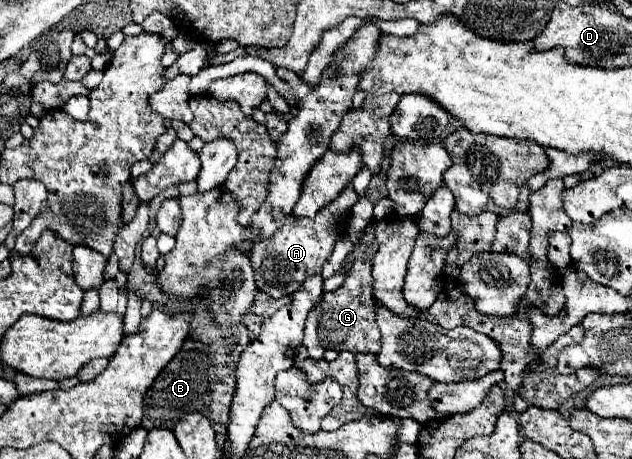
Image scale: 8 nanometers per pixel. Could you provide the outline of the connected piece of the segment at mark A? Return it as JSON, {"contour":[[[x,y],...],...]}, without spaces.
{"contour":[[[346,187],[336,201],[322,207],[314,219],[294,219],[292,215],[286,217],[286,223],[268,239],[260,239],[254,243],[250,251],[252,267],[256,285],[260,291],[268,293],[274,299],[280,299],[284,295],[292,295],[298,291],[298,287],[310,277],[322,271],[322,265],[332,253],[334,243],[338,237],[344,235],[344,221],[352,205],[358,201],[358,195],[352,187]]]}

